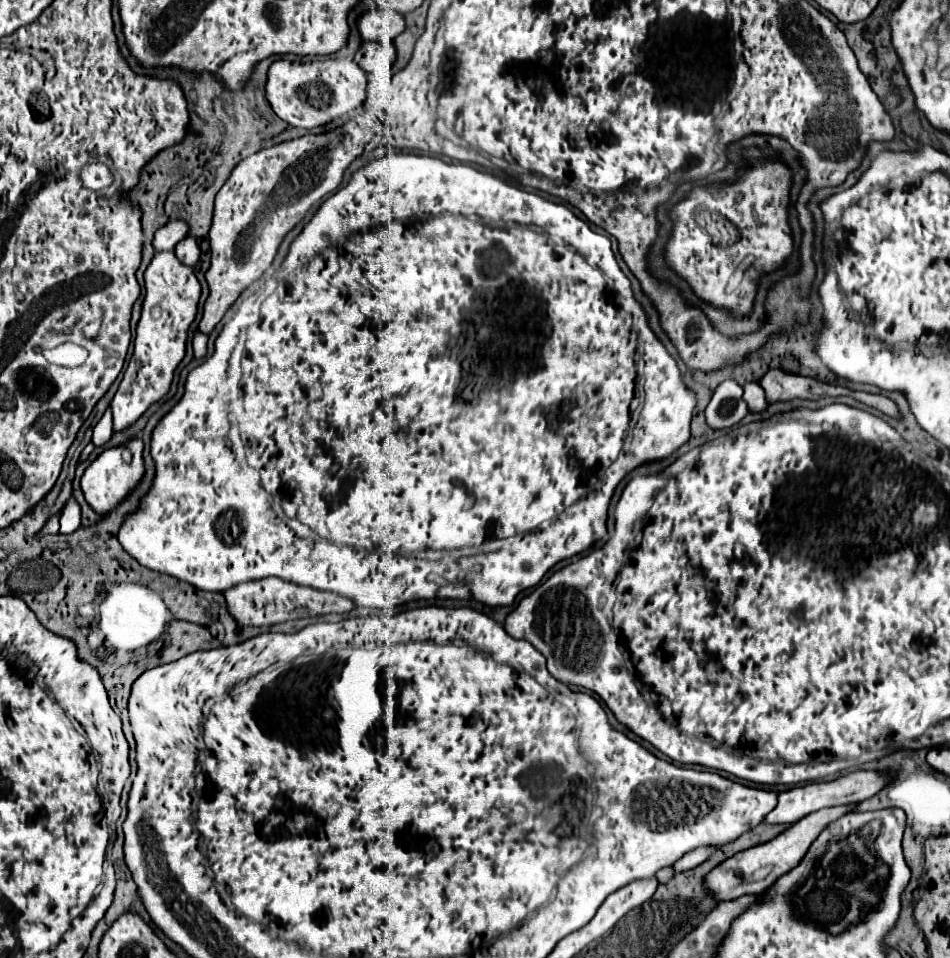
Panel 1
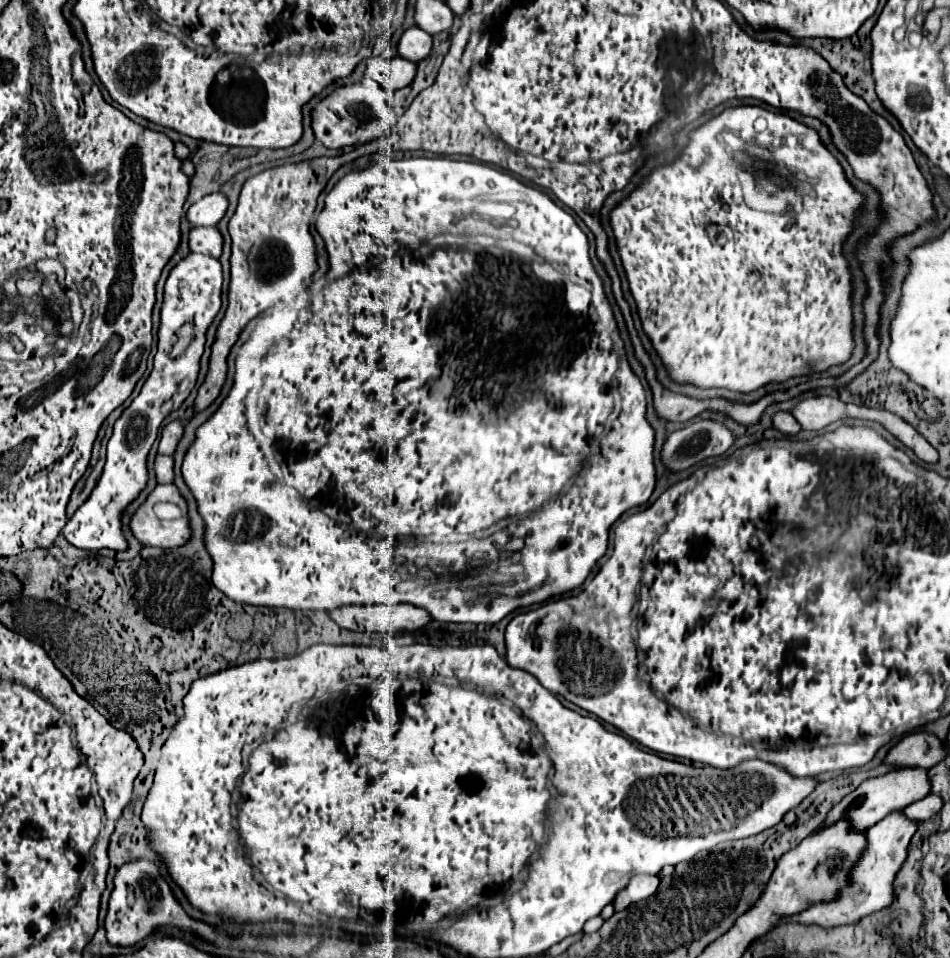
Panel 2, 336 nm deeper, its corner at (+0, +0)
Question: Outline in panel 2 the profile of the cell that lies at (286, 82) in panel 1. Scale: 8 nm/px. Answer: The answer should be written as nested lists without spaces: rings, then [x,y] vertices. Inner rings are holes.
[[[364,75],[360,83],[338,87],[330,97],[316,105],[312,115],[312,129],[322,145],[326,145],[328,149],[342,149],[386,137],[396,125],[396,119],[398,117],[394,107],[390,105],[388,91],[384,91],[384,87],[380,87],[376,81]]]

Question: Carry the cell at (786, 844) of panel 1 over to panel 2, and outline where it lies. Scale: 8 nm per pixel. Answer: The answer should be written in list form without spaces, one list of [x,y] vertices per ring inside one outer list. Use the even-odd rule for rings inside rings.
[[[900,767],[900,769],[892,769],[880,777],[872,777],[866,779],[856,791],[852,791],[850,795],[844,797],[842,803],[838,803],[836,807],[832,807],[832,811],[828,813],[828,819],[824,825],[832,825],[836,819],[840,817],[848,817],[854,825],[854,829],[868,829],[872,825],[876,825],[884,815],[904,809],[920,799],[924,799],[930,793],[930,777],[928,777],[928,769],[922,767]]]

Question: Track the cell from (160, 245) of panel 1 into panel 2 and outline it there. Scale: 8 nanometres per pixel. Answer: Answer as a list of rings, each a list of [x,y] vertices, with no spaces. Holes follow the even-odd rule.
[[[210,193],[208,197],[194,203],[188,211],[188,219],[192,225],[218,225],[218,221],[226,215],[228,199],[224,193]]]

